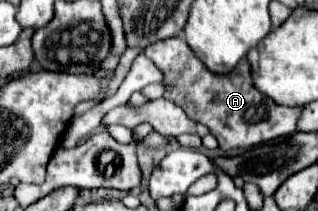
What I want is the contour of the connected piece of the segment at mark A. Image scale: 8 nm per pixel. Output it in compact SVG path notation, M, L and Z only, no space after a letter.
M169 37L149 45L143 51L163 73L163 87L165 99L179 105L189 119L199 121L209 127L211 135L219 141L219 149L245 149L275 137L293 135L297 131L297 117L301 109L297 107L281 107L273 103L273 99L265 97L261 91L255 89L249 63L241 59L237 67L227 73L219 75L209 71L189 49L189 45L181 37Z

